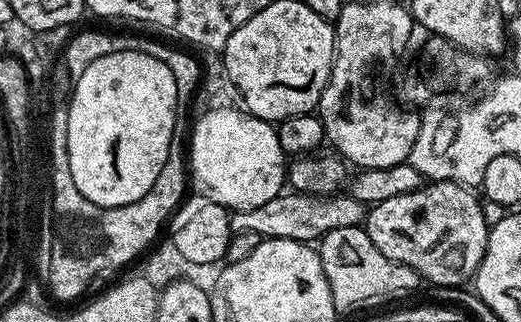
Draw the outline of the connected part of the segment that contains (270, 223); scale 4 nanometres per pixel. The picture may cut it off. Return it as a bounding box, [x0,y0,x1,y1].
[231,191,368,242]

